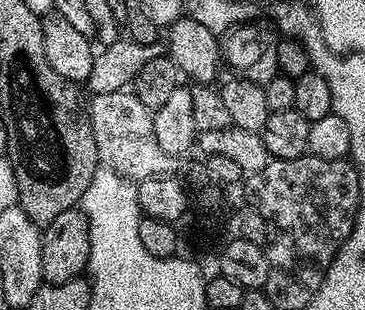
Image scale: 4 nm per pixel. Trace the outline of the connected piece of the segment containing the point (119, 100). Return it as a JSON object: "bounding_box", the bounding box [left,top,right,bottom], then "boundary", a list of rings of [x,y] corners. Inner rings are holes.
{"bounding_box":[87,90,173,181],"boundary":[[[131,90],[115,91],[92,95],[87,104],[88,119],[94,129],[94,141],[98,149],[101,164],[114,169],[125,179],[139,181],[155,175],[166,175],[173,170],[173,156],[167,155],[158,145],[158,137],[154,133],[153,112],[149,111],[142,101]]]}

